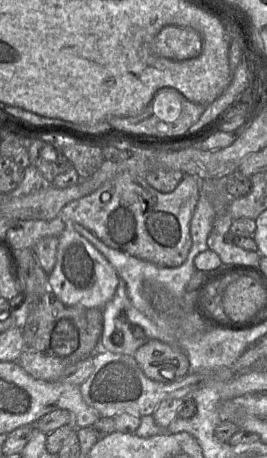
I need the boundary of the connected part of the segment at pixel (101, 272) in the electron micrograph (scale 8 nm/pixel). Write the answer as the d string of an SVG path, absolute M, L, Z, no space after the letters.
M70 224L58 237L56 263L48 275L50 290L64 304L103 309L119 284L116 270L108 260Z

